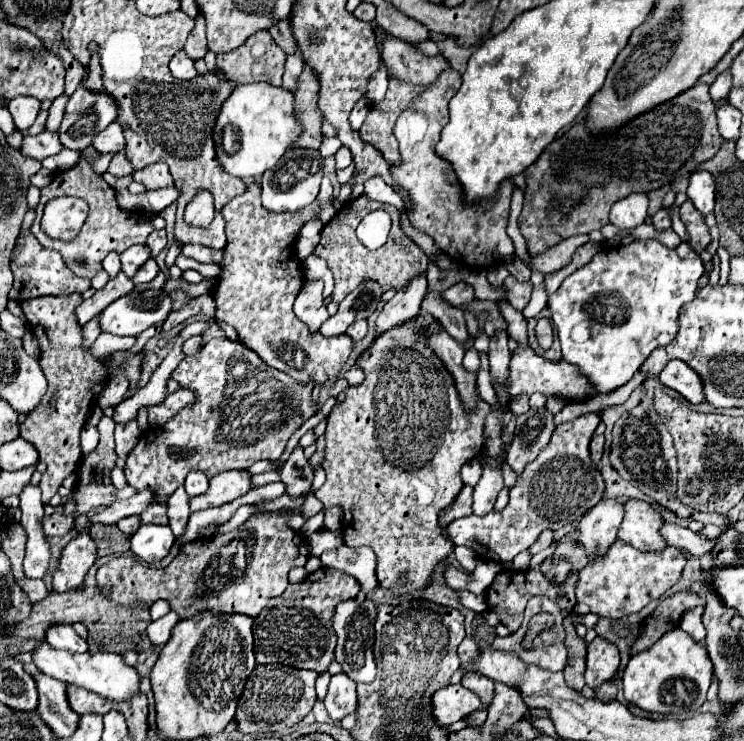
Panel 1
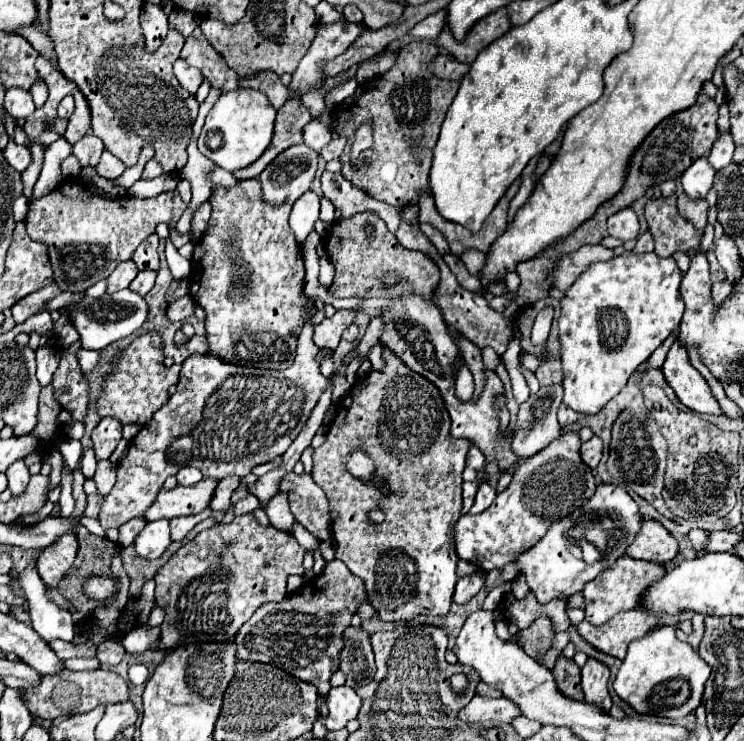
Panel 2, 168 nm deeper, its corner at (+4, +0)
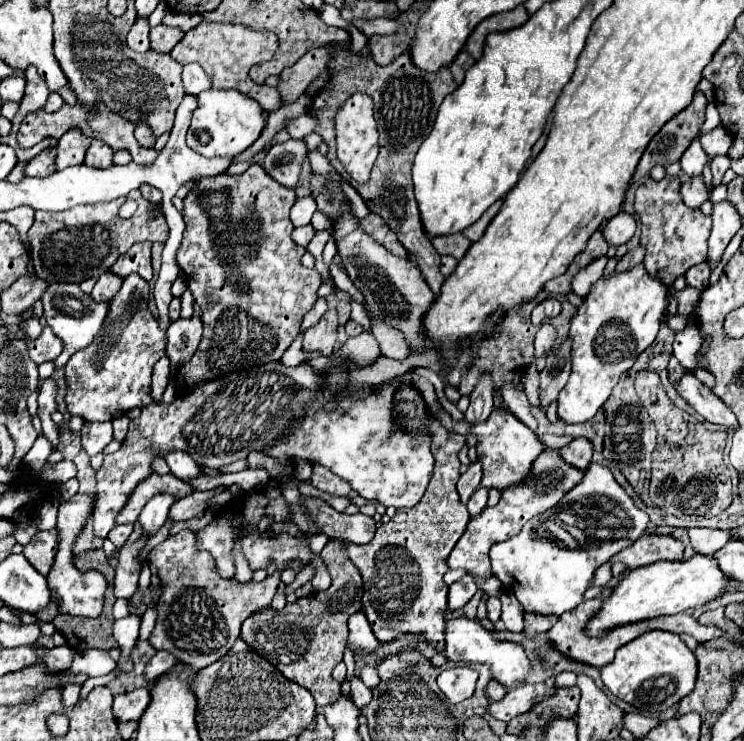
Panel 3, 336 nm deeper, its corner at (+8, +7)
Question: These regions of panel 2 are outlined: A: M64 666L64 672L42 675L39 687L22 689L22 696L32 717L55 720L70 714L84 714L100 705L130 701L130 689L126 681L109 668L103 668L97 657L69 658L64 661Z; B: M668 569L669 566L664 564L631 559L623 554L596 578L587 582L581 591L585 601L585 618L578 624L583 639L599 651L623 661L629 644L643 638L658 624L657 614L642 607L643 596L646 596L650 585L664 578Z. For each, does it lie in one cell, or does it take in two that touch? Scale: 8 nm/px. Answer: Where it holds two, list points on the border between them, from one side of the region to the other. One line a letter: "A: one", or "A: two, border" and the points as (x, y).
A: two, border (102, 668), (84, 670), (66, 670)
B: two, border (641, 607), (616, 612), (600, 625), (595, 625), (586, 619), (584, 620)

